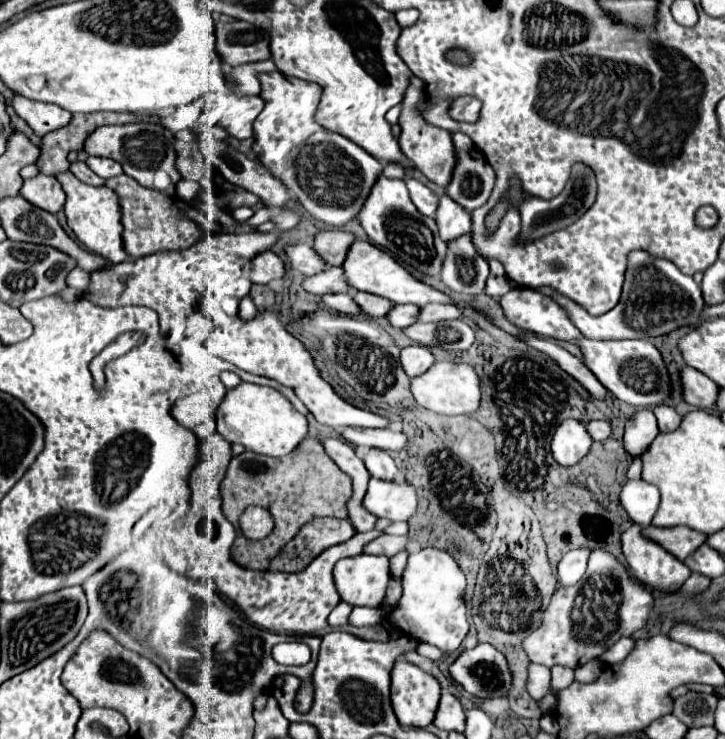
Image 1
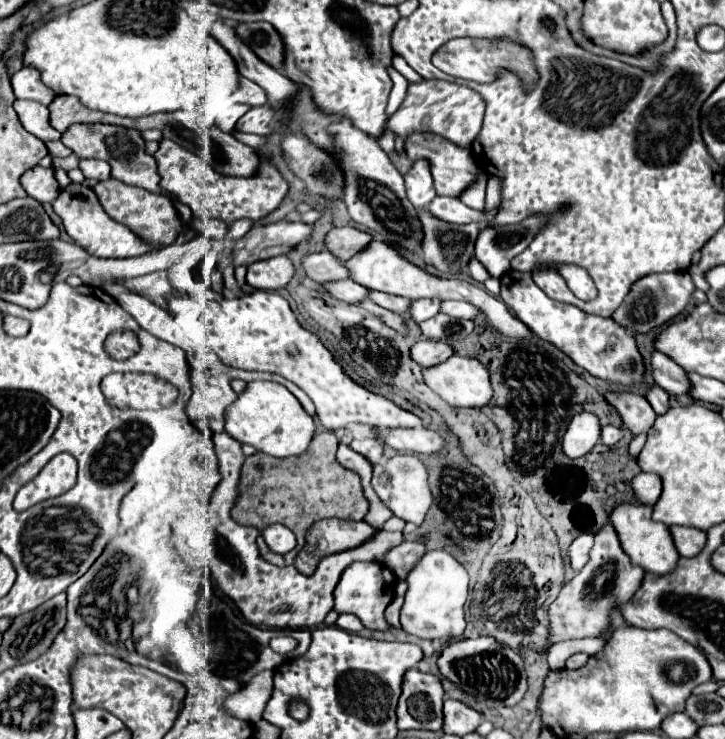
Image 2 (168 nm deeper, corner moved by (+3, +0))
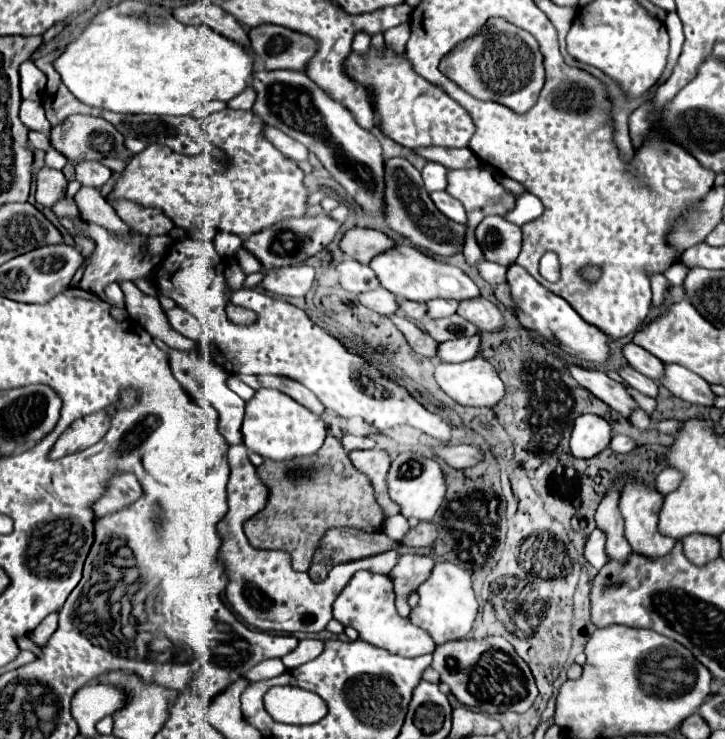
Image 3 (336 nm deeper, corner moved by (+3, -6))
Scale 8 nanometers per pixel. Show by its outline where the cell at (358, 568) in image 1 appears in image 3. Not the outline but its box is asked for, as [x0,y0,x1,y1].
[334,572,434,656]

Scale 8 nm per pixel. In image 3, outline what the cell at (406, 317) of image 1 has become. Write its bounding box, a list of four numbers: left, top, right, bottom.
[426,300,458,320]

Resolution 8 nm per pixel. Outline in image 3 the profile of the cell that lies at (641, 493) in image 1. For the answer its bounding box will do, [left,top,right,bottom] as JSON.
[654,468,682,496]

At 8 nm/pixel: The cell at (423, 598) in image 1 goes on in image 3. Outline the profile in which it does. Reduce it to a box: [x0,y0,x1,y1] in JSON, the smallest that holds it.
[408,562,478,644]

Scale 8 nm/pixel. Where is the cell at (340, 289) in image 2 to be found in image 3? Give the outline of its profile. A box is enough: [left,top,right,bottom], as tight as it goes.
[358,288,398,314]

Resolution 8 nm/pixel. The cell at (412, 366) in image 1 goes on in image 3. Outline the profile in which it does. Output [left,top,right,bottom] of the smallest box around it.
[436,336,480,362]

